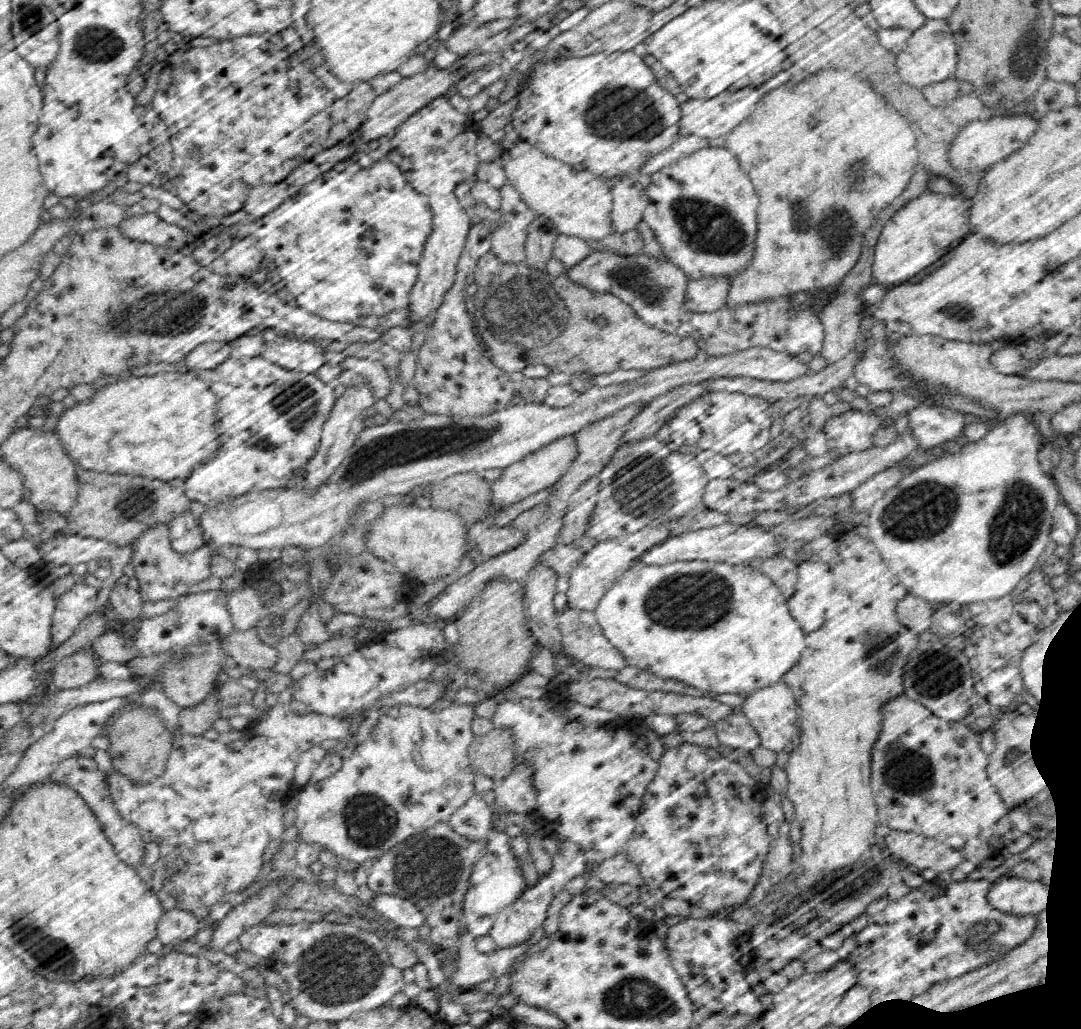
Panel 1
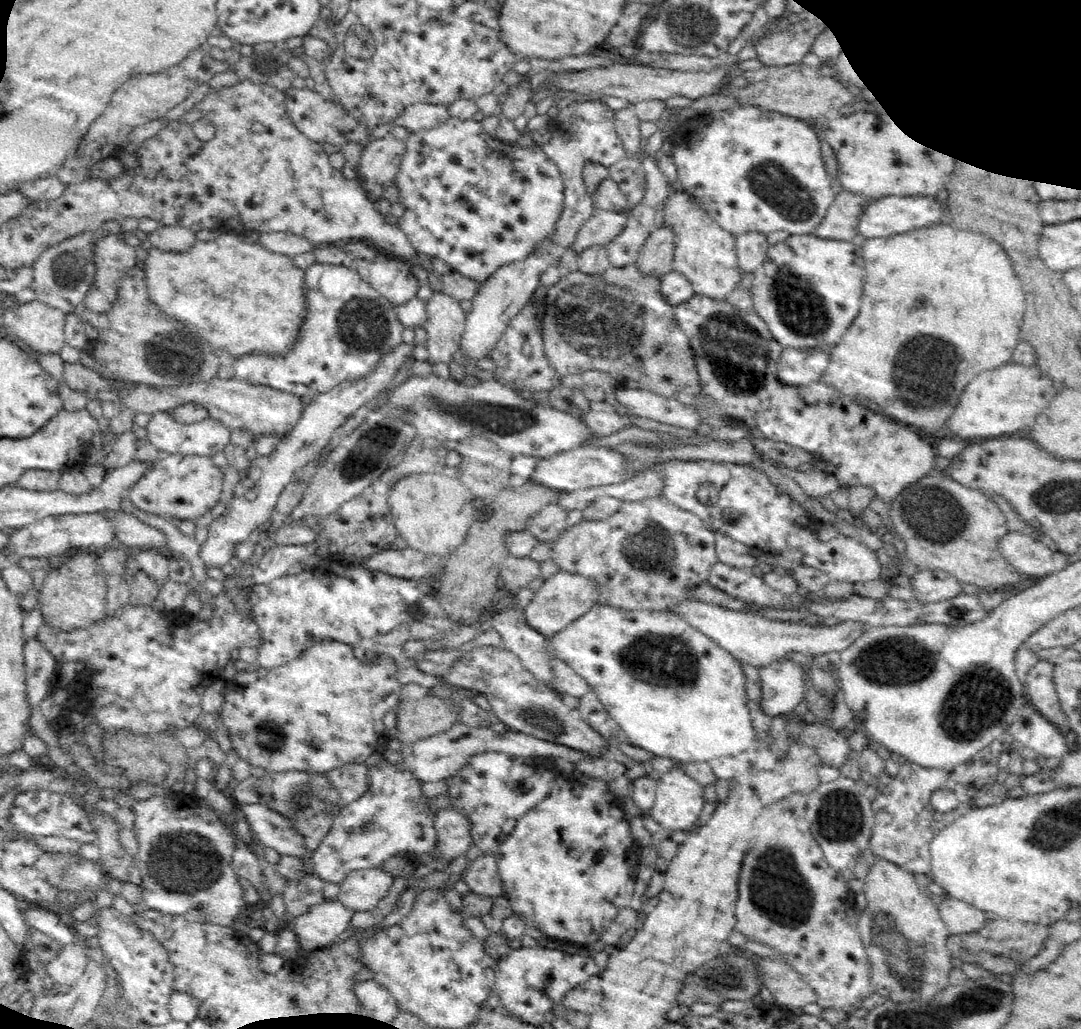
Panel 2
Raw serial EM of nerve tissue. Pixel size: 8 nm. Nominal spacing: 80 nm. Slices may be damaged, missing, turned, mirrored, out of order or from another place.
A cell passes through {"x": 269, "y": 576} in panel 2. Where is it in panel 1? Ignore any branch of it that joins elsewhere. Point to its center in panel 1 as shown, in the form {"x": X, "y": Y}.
{"x": 222, "y": 802}

